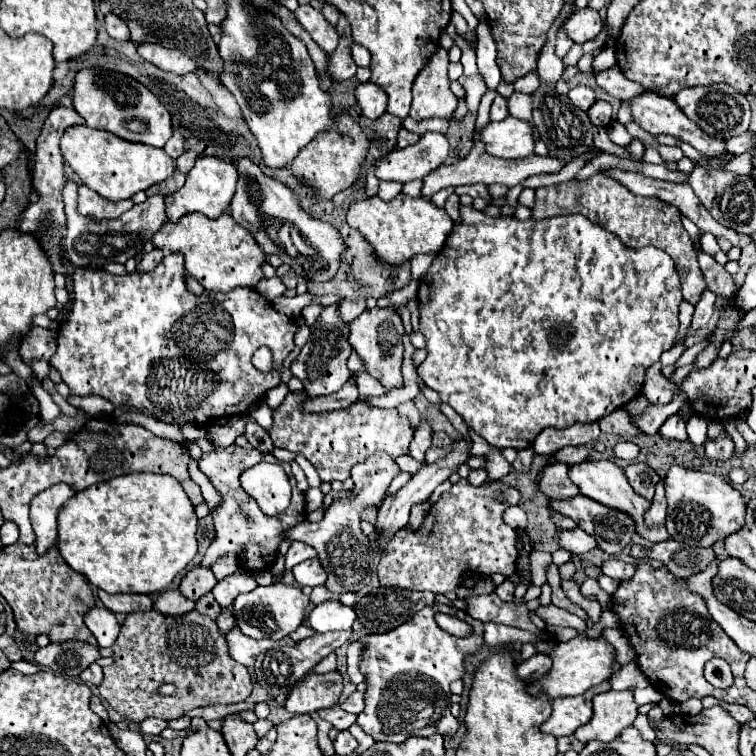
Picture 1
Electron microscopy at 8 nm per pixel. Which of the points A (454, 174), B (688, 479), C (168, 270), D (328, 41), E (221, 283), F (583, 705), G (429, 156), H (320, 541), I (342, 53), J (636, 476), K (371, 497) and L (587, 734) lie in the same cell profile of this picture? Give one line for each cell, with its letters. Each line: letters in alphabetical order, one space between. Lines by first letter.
A
B
C
D
E
F
G
H K
I
J
L

